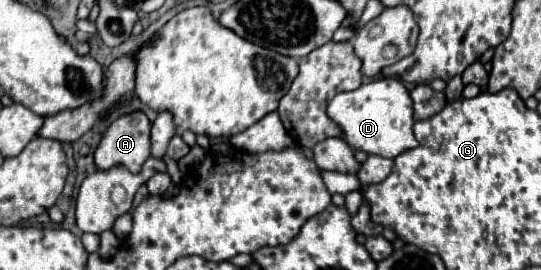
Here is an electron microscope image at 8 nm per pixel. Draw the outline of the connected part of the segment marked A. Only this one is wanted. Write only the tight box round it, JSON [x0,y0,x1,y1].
[95,111,151,173]

